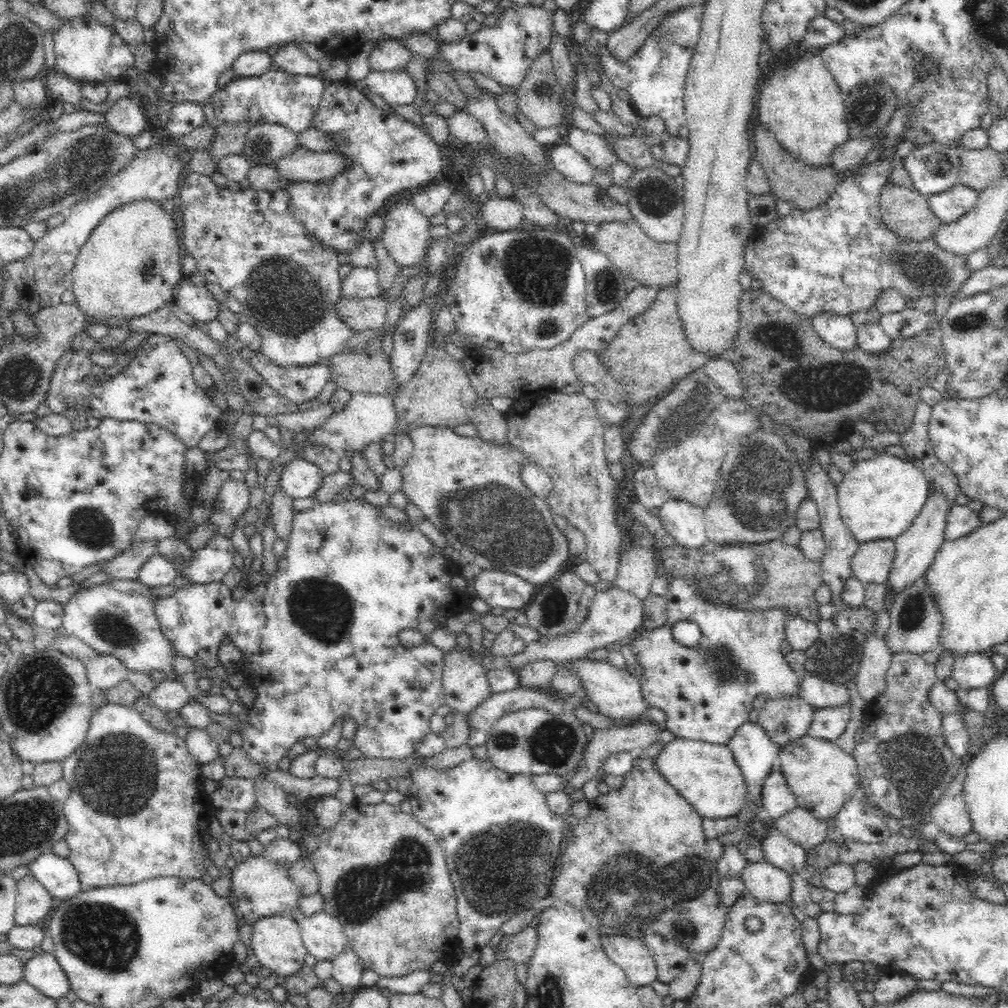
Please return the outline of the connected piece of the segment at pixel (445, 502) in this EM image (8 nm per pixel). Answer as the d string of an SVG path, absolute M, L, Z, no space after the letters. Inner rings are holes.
M419 426L411 430L409 436L413 441L413 451L408 462L400 468L401 491L408 502L416 504L420 512L445 535L448 544L460 554L461 561L477 564L486 570L516 574L537 588L563 572L571 560L568 537L556 527L546 501L524 485L521 471L529 461L522 449L510 442L498 445L478 436L461 436L452 428L442 426Z

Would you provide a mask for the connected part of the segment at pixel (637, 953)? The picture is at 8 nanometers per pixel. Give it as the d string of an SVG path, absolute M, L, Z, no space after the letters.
M625 935L601 936L603 950L637 987L651 985L657 979L653 954L642 940Z

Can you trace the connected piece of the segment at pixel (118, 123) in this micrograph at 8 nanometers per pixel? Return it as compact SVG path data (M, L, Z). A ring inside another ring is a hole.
M122 97L105 112L106 127L116 135L132 138L148 128L149 118L145 117L141 105L134 98Z

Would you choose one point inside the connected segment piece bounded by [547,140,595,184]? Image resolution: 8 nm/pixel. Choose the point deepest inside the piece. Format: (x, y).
(575, 167)

